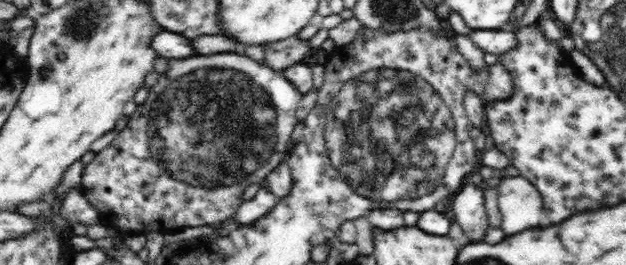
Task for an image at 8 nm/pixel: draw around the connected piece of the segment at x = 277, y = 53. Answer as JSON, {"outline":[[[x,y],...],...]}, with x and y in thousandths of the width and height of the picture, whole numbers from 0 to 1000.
{"outline":[[[474,132],[431,158],[420,174],[423,242],[435,264],[450,272],[471,242],[484,238],[495,185],[492,151],[479,147]]]}

